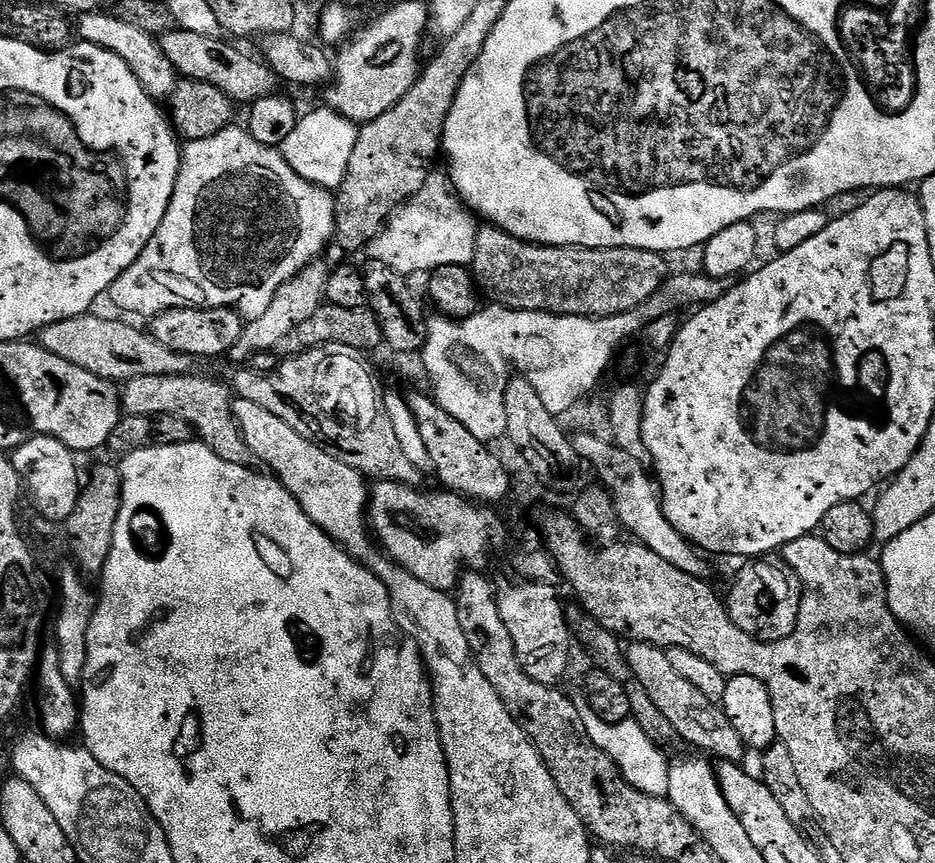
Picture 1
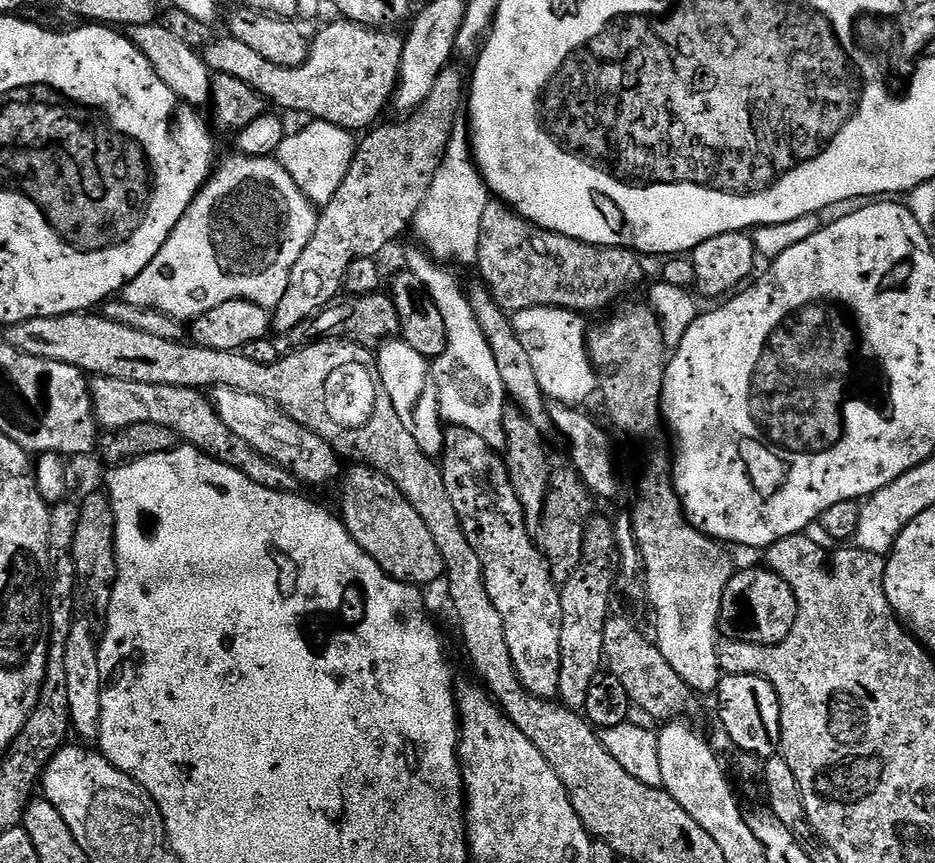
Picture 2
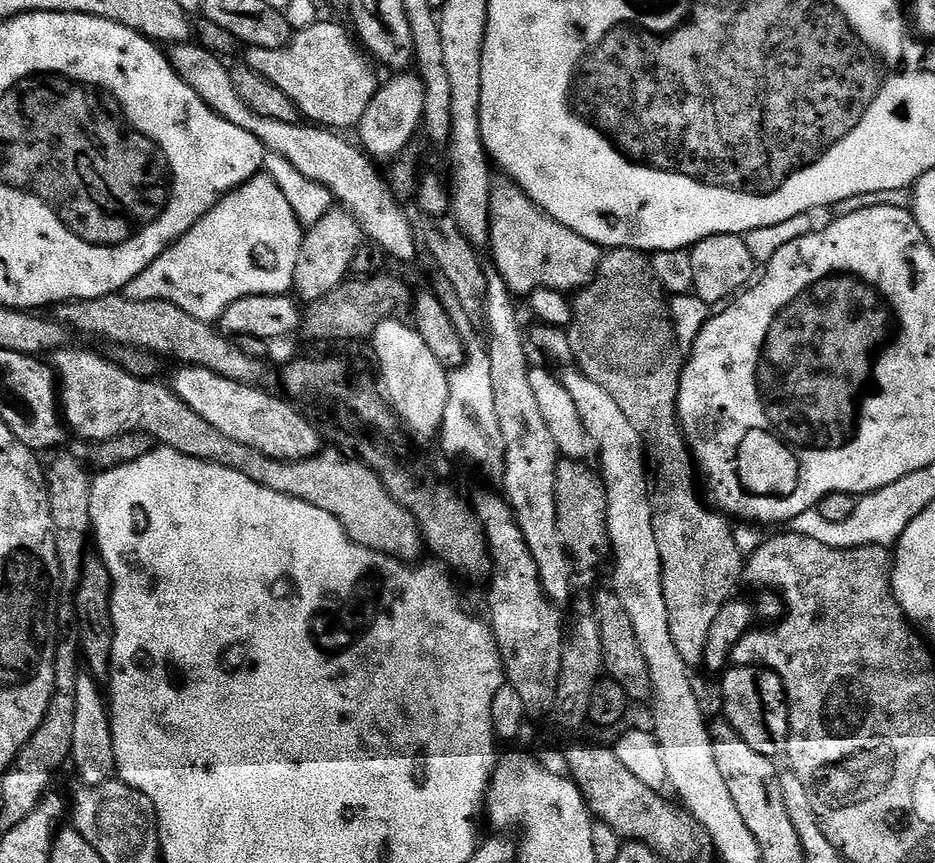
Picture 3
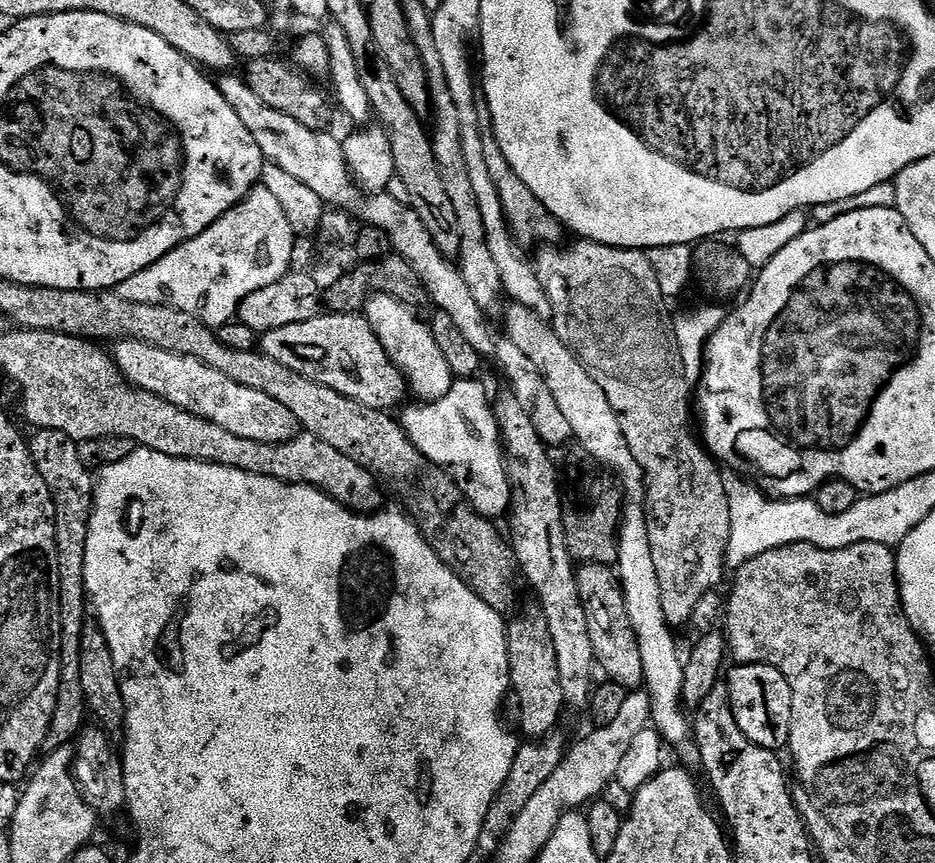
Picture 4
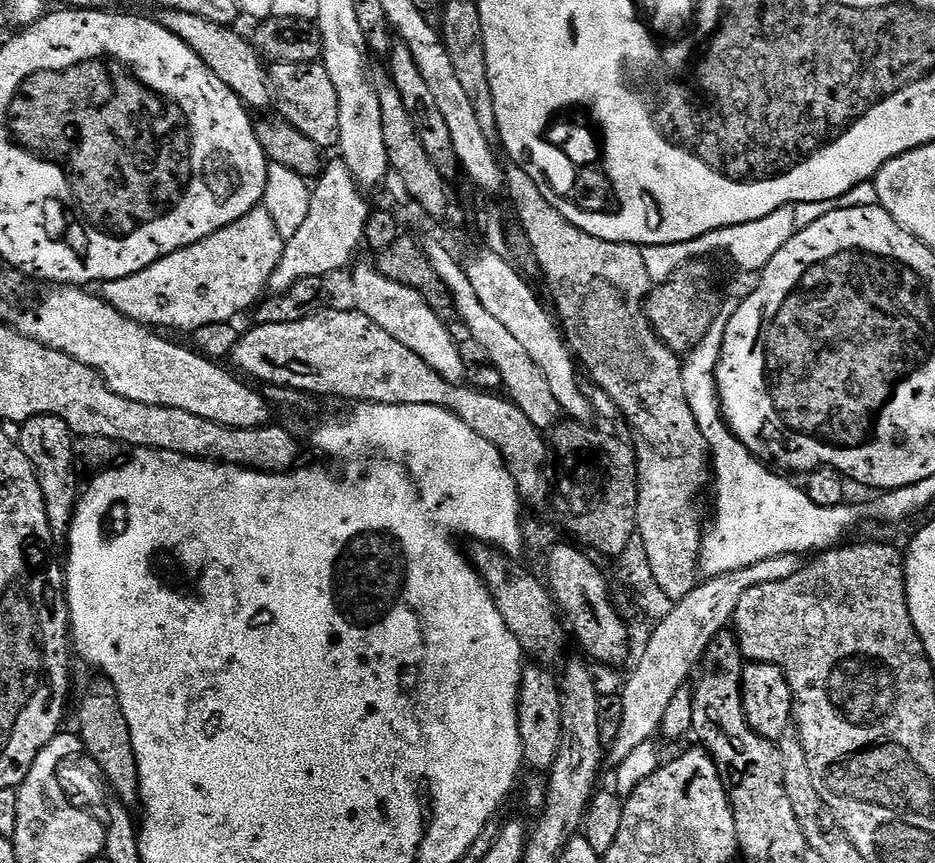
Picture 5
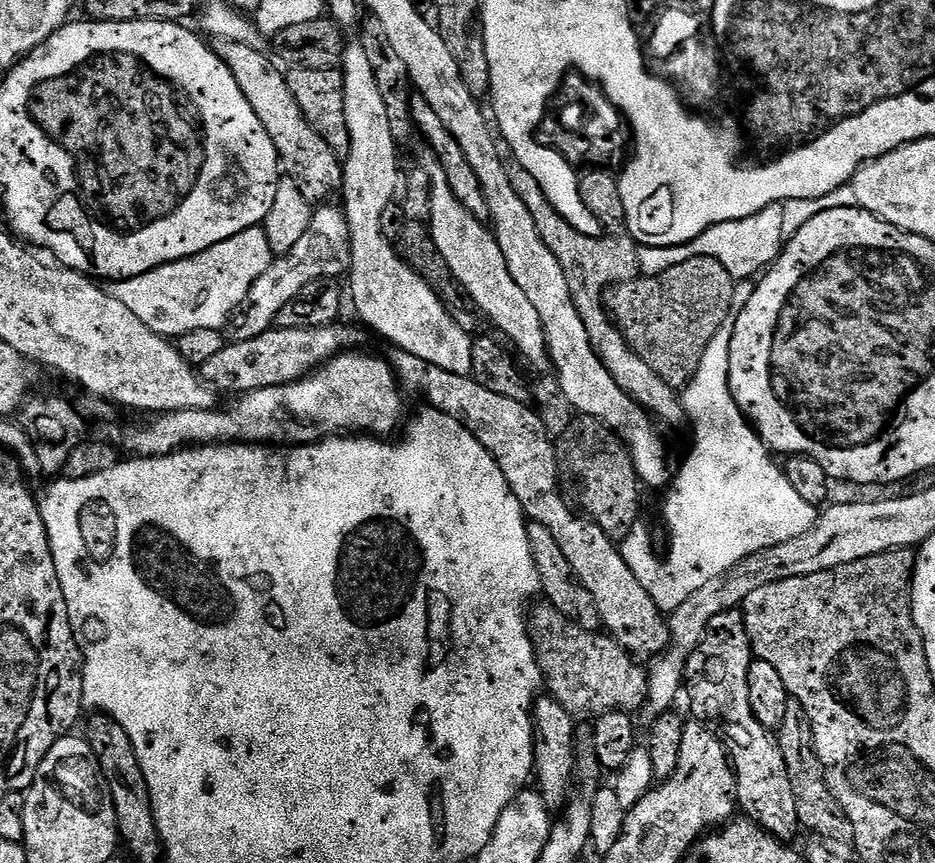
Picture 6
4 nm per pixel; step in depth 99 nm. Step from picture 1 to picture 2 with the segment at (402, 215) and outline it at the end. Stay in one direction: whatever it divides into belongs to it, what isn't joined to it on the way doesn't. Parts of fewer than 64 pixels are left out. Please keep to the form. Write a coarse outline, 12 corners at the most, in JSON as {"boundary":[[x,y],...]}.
{"boundary":[[469,125],[412,220],[437,262],[475,265],[489,199]]}

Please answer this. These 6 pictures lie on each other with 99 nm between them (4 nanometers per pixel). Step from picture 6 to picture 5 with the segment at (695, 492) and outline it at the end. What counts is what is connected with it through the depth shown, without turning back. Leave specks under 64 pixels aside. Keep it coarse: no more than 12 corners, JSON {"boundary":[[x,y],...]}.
{"boundary":[[737,301],[683,361],[716,517],[700,570],[836,546],[864,512],[823,508],[738,442],[716,367]]}

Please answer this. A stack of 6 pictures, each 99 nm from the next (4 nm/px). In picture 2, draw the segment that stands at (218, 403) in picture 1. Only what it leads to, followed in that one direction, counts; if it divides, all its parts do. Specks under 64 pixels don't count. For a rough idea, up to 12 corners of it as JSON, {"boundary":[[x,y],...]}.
{"boundary":[[97,376],[101,429],[154,422],[266,490],[296,492],[203,391]]}

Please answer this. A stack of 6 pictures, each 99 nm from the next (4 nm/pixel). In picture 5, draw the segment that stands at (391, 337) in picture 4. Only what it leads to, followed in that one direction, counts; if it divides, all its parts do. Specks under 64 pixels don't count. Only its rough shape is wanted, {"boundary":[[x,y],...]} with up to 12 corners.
{"boundary":[[375,263],[352,272],[355,311],[446,382],[466,369],[452,329]]}

